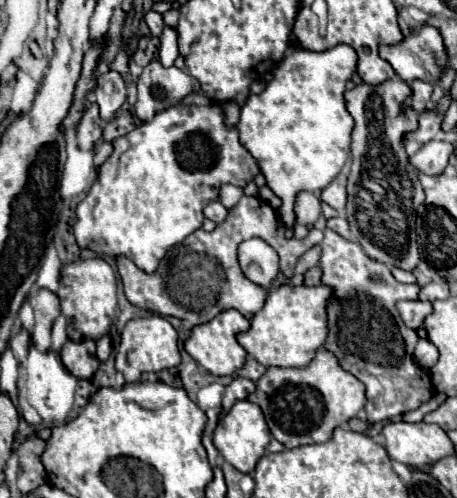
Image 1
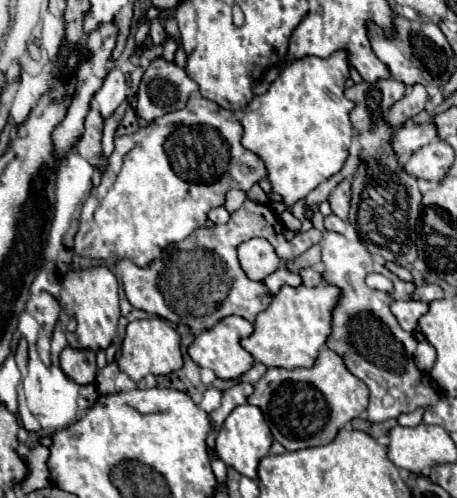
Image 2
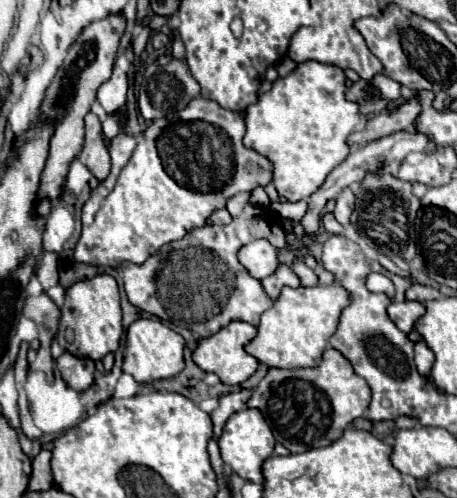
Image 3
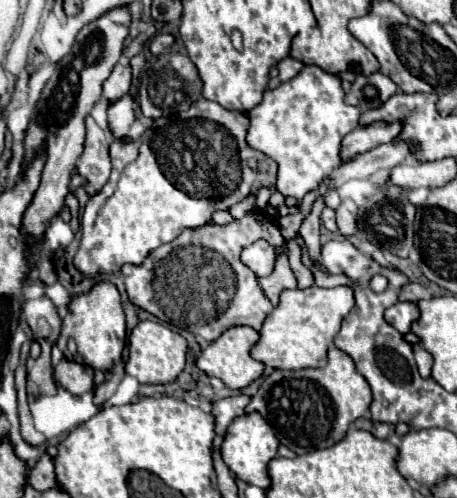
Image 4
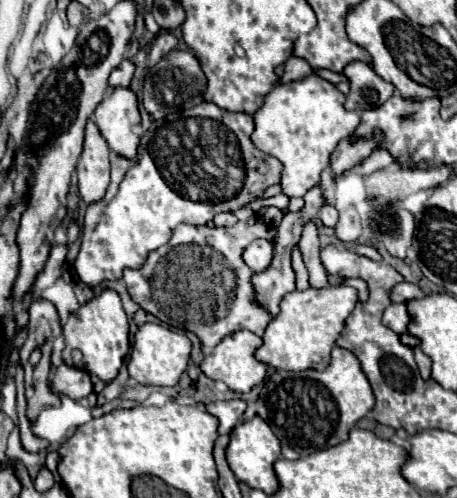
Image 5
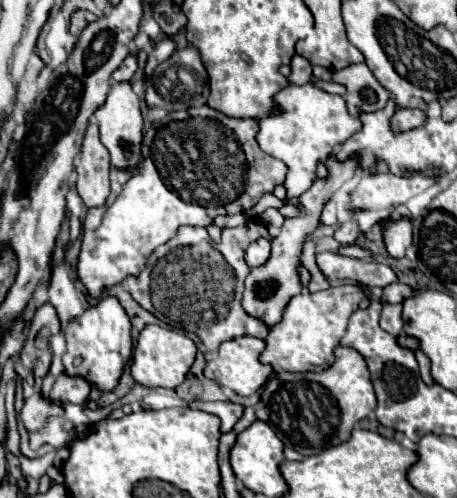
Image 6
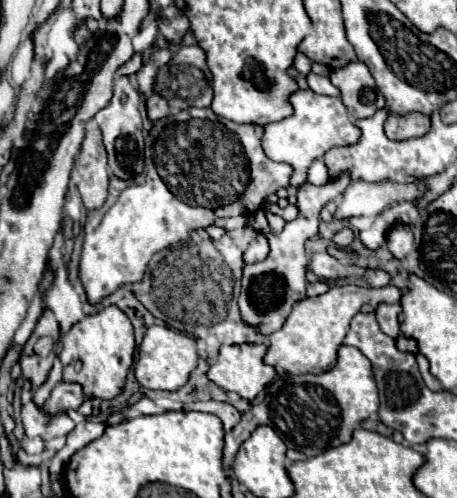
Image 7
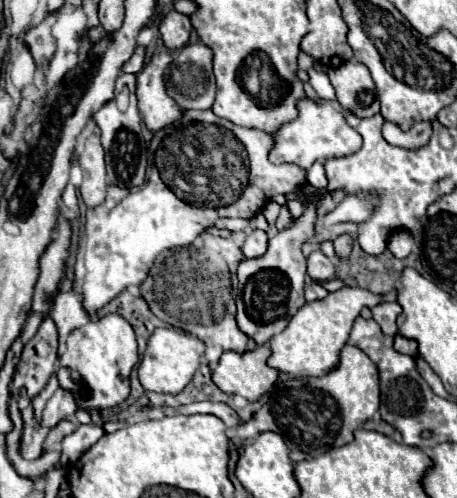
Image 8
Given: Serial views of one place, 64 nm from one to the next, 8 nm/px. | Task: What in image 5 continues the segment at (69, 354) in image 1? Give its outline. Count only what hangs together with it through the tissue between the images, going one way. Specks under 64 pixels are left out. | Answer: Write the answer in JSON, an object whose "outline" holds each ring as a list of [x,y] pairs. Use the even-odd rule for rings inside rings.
{"outline":[[[62,364],[56,368],[56,378],[52,380],[50,390],[54,394],[64,394],[72,400],[82,400],[92,392],[92,380],[88,372]]]}

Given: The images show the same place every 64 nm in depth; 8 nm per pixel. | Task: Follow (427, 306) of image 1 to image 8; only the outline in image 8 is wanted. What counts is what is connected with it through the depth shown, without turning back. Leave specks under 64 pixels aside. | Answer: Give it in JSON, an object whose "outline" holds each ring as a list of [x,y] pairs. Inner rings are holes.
{"outline":[[[380,302],[378,306],[372,308],[372,318],[380,324],[384,334],[396,336],[398,334],[396,320],[398,320],[400,312],[402,312],[402,308],[400,308],[398,302]]]}

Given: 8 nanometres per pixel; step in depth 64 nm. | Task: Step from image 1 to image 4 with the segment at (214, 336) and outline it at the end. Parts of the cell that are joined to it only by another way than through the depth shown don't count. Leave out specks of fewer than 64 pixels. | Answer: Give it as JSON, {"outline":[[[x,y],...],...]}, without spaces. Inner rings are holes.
{"outline":[[[236,326],[236,328],[228,328],[228,332],[224,332],[214,344],[210,344],[208,348],[202,350],[200,358],[196,360],[196,366],[206,372],[208,376],[216,376],[220,378],[228,388],[232,390],[242,390],[248,384],[252,384],[254,380],[258,380],[264,372],[264,364],[256,362],[250,356],[252,346],[260,340],[260,334],[254,328],[244,328],[244,326]]]}

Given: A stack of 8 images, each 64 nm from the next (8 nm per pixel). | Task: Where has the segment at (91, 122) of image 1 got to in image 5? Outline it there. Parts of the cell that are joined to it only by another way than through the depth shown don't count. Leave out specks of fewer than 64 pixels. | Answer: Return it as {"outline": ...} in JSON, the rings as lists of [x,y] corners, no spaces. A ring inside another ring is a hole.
{"outline":[[[92,120],[86,124],[84,150],[76,164],[78,190],[86,204],[100,202],[110,184],[110,148]]]}

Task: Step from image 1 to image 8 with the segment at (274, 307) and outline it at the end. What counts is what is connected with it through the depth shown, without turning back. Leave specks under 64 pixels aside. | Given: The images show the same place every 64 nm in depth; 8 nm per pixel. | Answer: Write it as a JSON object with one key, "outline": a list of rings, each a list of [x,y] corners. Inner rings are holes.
{"outline":[[[342,288],[338,292],[328,294],[324,300],[316,300],[312,304],[304,304],[296,316],[292,316],[288,328],[270,340],[272,356],[268,358],[268,366],[292,374],[296,378],[306,376],[324,376],[334,370],[340,362],[340,350],[348,342],[348,334],[352,330],[354,320],[360,316],[364,306],[376,306],[378,302],[394,302],[396,294],[372,294],[362,288]]]}

